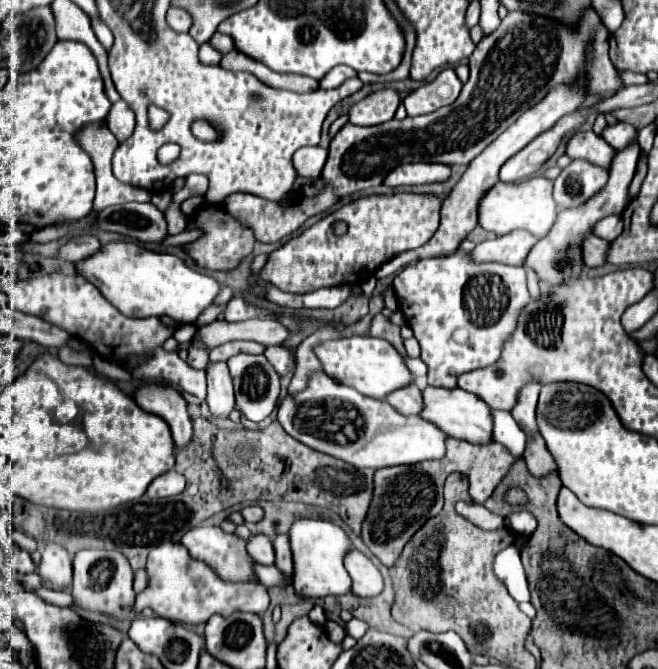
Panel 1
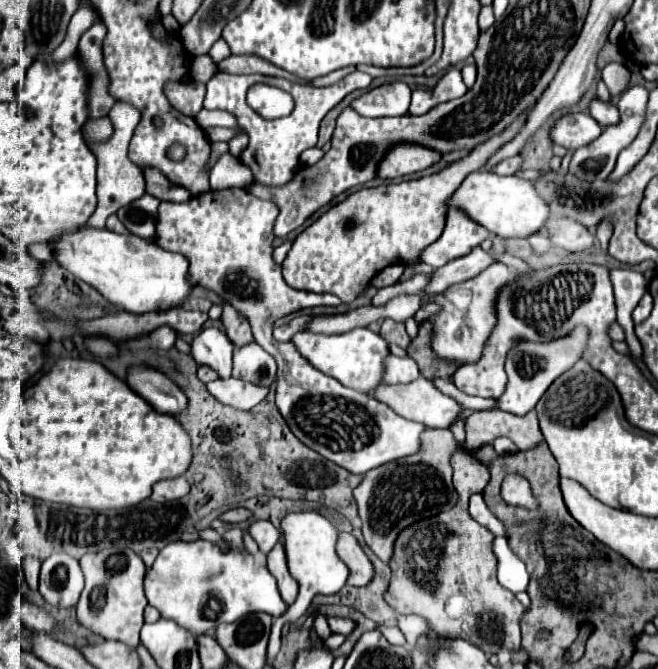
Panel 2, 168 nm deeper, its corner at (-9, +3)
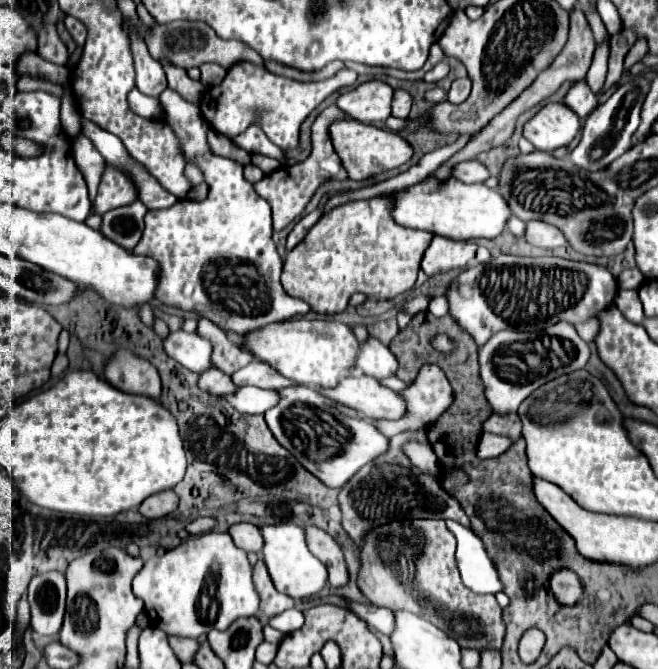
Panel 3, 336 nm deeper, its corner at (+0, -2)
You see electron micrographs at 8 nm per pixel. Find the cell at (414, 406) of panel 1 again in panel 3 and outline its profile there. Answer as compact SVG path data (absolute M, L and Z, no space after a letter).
M368 338L364 344L360 344L356 368L360 368L360 372L366 376L372 376L376 380L384 380L384 378L396 376L398 360L390 352L388 346L384 346L376 338Z

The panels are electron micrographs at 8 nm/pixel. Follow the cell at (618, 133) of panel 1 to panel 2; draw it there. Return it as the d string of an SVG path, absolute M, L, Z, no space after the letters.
M591 99L589 103L589 115L603 127L611 125L611 123L617 123L619 121L619 113L617 113L617 107L611 105L611 103L603 103L601 99Z

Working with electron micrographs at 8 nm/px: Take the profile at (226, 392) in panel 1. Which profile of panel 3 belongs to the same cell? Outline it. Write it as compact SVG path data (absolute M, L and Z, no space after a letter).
M182 330L170 332L164 340L164 350L170 358L192 372L202 374L212 368L212 344L198 334L188 334Z

